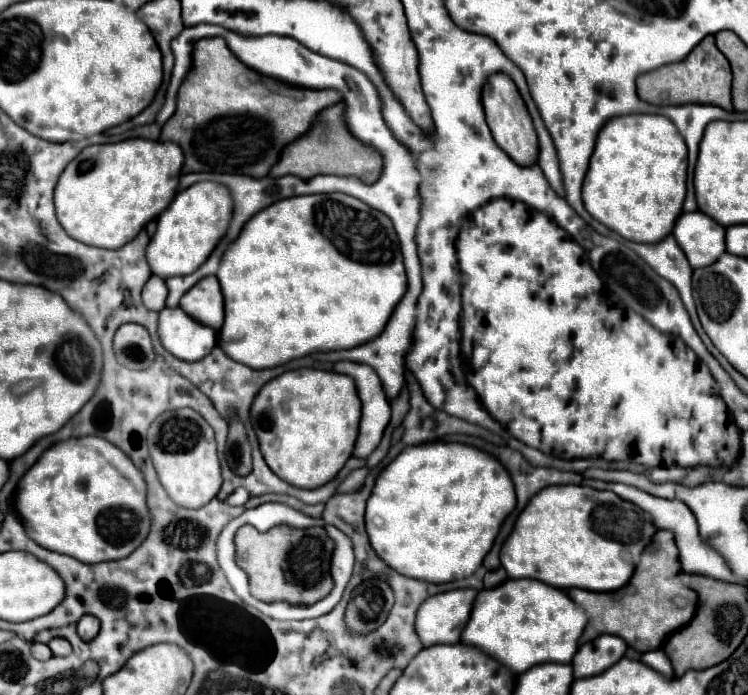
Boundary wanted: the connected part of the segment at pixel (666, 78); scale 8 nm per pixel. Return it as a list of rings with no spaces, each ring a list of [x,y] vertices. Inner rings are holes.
[[[706,36],[682,62],[666,64],[656,70],[650,70],[646,74],[640,74],[636,78],[638,96],[650,104],[714,104],[724,110],[732,110],[730,100],[730,84],[732,84],[732,72],[726,56],[716,48],[714,36]],[[708,66],[708,68],[704,68]],[[720,66],[720,68],[714,68]]]

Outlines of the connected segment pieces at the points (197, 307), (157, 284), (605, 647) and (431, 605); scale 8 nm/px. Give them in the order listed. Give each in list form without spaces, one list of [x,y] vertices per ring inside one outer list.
[[[206,276],[196,282],[182,298],[180,308],[200,324],[220,330],[224,322],[224,300],[216,276]]]
[[[150,276],[150,280],[142,288],[142,304],[146,304],[146,308],[158,312],[164,308],[166,294],[168,294],[168,290],[166,290],[164,280],[158,276]]]
[[[602,634],[592,642],[586,642],[572,658],[574,678],[588,678],[604,672],[616,664],[626,652],[626,642],[618,636]]]
[[[466,588],[444,592],[424,600],[414,622],[422,644],[456,644],[460,640],[464,624],[468,622],[476,594],[476,590]]]

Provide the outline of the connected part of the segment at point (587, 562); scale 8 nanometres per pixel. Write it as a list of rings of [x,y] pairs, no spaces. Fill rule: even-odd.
[[[548,486],[540,490],[520,512],[514,528],[500,550],[500,562],[510,578],[532,578],[556,588],[584,588],[592,592],[614,592],[622,588],[632,572],[634,560],[652,540],[656,528],[638,506],[622,500],[614,492],[602,492],[588,486]]]

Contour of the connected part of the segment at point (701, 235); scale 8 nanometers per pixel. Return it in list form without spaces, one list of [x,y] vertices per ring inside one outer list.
[[[682,212],[672,230],[678,246],[686,252],[692,268],[702,268],[714,264],[718,256],[726,250],[724,246],[724,226],[714,222],[704,212]]]

